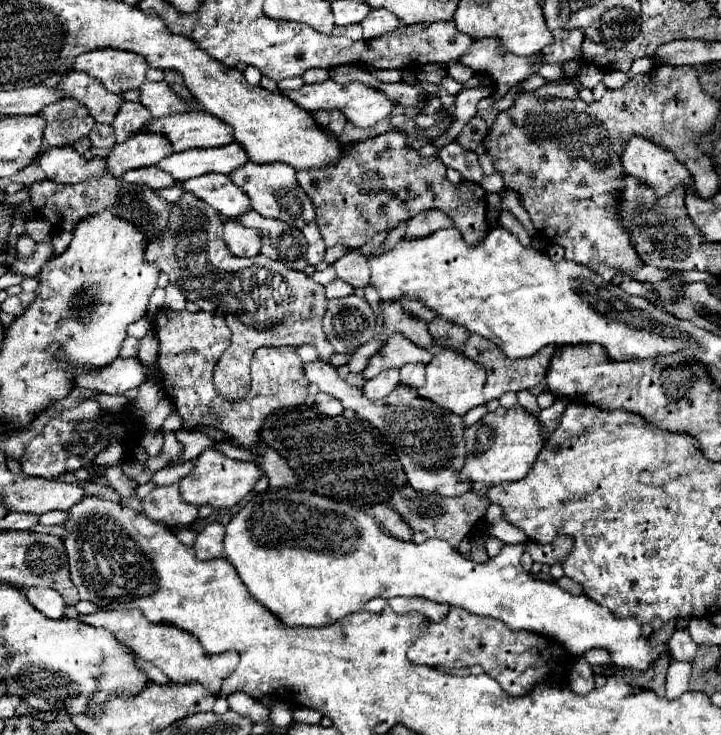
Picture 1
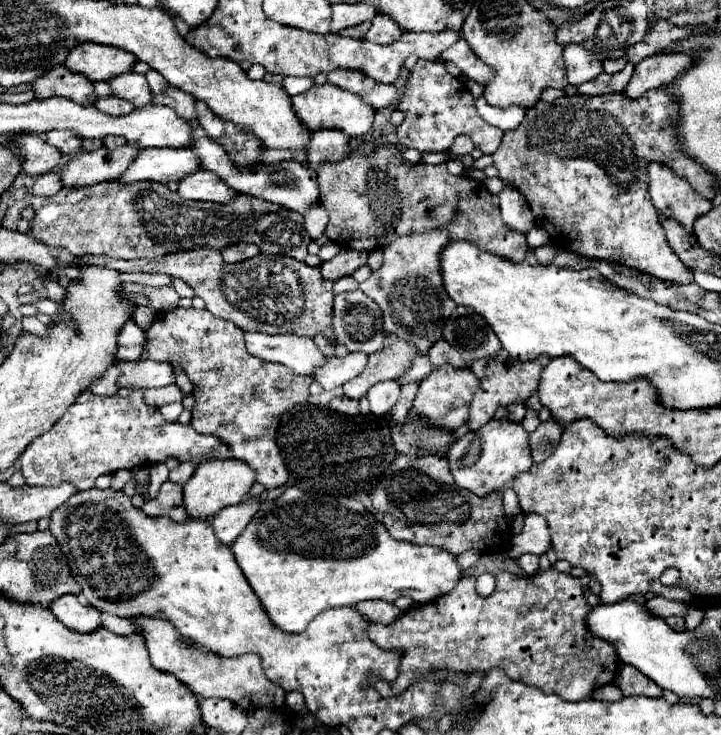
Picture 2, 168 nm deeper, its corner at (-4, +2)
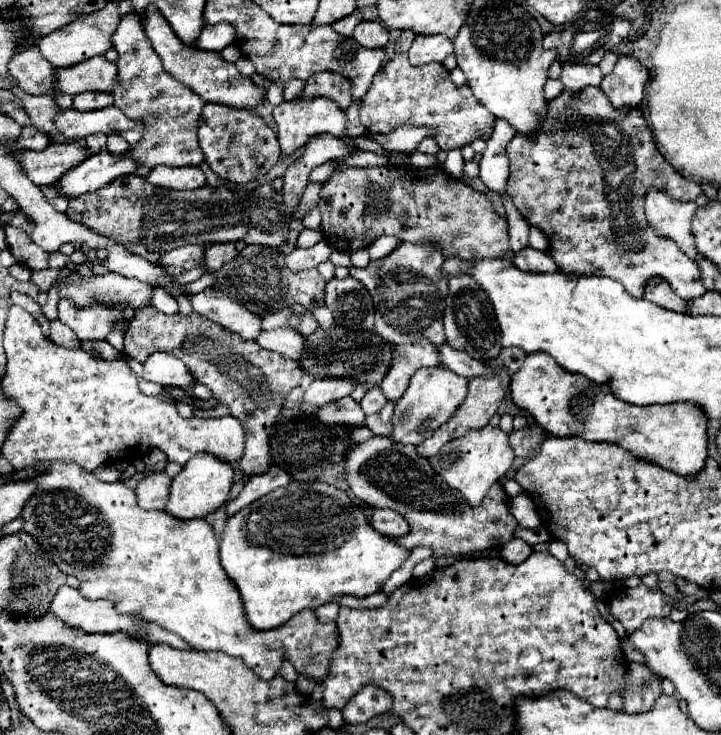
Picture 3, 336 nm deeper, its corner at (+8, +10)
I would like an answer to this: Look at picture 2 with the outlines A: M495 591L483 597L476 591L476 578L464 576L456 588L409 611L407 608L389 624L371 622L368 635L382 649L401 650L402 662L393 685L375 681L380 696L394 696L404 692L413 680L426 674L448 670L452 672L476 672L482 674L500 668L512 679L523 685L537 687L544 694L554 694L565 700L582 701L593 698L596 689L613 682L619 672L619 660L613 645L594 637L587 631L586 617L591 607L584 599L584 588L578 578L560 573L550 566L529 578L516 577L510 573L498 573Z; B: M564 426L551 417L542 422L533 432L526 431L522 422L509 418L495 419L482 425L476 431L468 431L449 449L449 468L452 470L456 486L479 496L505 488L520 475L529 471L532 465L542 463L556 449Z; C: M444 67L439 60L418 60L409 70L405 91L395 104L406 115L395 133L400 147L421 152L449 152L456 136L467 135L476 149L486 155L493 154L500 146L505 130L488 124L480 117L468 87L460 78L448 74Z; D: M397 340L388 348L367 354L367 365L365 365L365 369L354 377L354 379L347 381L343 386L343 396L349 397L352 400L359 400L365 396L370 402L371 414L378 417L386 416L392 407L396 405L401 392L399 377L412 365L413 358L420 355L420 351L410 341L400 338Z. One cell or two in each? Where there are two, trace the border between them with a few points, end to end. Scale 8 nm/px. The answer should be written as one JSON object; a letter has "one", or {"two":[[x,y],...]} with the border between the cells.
{"A":"one","B":{"two":[[529,432],[528,443],[534,463]]},"C":"one","D":{"two":[[398,378],[394,377],[376,382],[365,395]]}}

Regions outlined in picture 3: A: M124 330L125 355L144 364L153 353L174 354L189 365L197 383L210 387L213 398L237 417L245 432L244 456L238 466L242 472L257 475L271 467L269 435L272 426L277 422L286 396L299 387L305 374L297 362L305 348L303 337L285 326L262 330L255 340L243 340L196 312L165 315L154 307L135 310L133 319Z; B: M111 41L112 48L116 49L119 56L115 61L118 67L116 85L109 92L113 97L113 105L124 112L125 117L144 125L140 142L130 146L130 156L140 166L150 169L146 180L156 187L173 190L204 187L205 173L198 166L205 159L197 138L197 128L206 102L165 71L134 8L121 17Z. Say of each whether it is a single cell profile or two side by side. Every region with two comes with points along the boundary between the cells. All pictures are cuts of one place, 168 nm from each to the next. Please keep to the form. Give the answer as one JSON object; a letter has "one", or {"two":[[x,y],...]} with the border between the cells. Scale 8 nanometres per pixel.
{"A":{"two":[[254,341],[262,347],[276,350],[296,360]]},"B":{"two":[[197,166],[157,165],[150,170]]}}

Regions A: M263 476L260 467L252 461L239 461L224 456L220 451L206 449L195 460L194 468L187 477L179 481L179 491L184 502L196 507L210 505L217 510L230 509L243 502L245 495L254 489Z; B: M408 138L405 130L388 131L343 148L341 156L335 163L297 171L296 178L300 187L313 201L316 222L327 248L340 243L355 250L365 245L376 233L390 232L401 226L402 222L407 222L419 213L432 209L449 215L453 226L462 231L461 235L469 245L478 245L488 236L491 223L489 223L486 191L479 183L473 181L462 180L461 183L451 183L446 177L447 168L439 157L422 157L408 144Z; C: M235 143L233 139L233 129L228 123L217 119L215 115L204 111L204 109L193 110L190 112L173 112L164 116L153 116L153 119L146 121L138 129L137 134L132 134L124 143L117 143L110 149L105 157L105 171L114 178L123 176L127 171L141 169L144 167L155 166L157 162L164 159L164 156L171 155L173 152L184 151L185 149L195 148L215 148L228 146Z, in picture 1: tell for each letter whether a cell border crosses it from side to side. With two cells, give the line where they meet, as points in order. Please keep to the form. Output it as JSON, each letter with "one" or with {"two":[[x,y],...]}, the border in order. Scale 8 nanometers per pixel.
{"A":"one","B":"one","C":{"two":[[138,133],[159,133],[168,141],[168,145],[173,151]]}}

